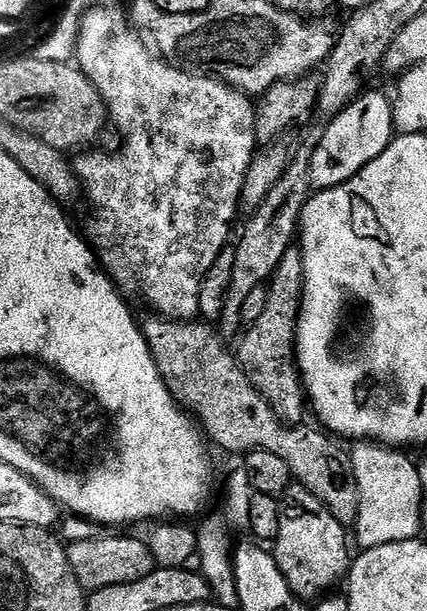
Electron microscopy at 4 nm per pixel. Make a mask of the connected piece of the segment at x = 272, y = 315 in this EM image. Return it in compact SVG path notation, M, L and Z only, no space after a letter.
M292 246L286 253L286 257L278 261L278 269L272 274L267 289L266 310L258 316L258 321L250 324L239 340L239 343L241 342L240 351L238 350L240 368L248 374L256 392L268 402L270 409L274 409L274 413L286 427L302 427L307 420L304 418L310 415L310 400L304 389L304 380L300 378L300 365L296 362L296 330L304 300L304 254L299 246Z

